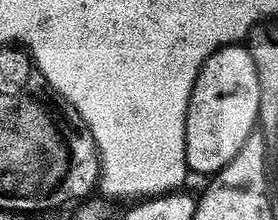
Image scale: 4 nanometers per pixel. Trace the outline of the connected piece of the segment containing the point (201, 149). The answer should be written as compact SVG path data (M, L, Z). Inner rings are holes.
M247 47L221 48L200 71L192 91L186 122L188 166L207 178L230 166L257 131L259 121L259 82L254 58Z

